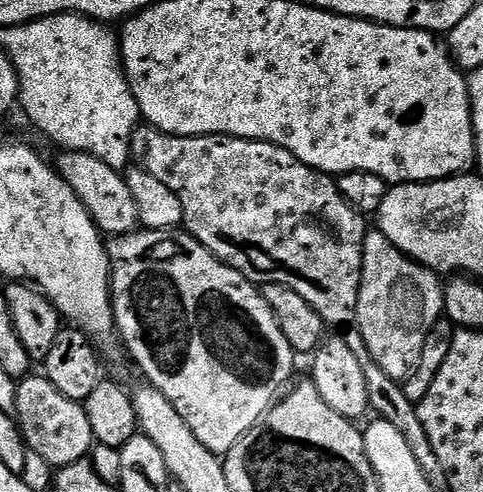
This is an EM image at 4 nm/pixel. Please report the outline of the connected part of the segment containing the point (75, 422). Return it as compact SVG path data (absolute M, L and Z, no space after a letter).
M44 375L23 377L17 382L16 420L30 452L46 459L51 467L74 465L93 450L96 442L88 423L85 404L68 399Z

